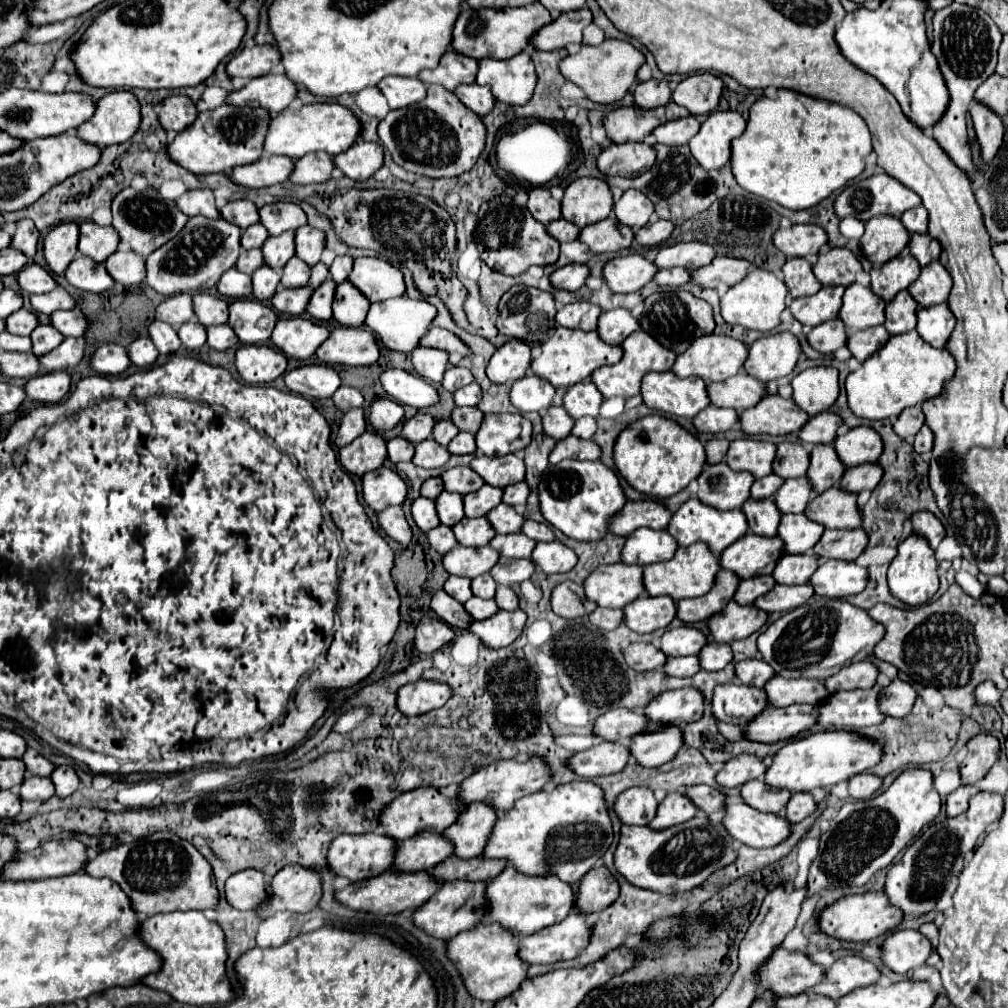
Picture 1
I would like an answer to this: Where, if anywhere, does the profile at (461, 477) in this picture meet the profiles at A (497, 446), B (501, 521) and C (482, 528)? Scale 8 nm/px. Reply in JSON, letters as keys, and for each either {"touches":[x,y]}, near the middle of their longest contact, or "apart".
{"A":"apart","B":"apart","C":"apart"}

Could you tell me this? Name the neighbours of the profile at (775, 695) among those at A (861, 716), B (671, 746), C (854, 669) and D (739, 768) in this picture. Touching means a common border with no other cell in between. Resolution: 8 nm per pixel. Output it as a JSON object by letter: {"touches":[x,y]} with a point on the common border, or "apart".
{"A":{"touches":[824,699]},"B":"apart","C":{"touches":[826,687]},"D":"apart"}

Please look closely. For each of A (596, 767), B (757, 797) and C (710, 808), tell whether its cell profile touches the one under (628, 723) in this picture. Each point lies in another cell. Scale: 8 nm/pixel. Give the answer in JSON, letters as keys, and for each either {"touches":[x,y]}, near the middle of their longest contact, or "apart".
{"A":{"touches":[617,742]},"B":"apart","C":"apart"}

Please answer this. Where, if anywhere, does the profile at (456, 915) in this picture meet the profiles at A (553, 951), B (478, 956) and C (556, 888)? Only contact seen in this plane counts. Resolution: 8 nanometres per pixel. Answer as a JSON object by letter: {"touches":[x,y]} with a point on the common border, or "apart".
{"A":"apart","B":{"touches":[464,930]},"C":{"touches":[485,892]}}

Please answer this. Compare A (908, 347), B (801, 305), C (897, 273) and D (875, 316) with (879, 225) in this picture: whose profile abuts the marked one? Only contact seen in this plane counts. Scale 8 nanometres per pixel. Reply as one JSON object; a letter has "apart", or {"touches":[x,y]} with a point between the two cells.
{"A":"apart","B":"apart","C":{"touches":[890,259]},"D":"apart"}

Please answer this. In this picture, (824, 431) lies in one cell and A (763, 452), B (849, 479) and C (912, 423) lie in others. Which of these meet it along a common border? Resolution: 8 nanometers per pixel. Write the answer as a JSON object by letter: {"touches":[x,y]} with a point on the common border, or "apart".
{"A":"apart","B":"apart","C":"apart"}

